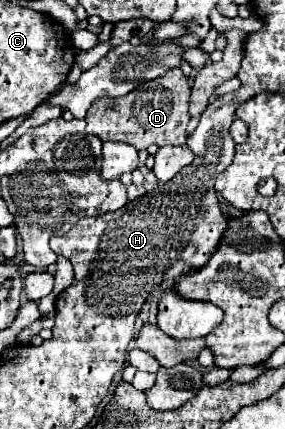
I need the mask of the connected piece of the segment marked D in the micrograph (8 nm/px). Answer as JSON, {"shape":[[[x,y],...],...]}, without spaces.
{"shape":[[[180,67],[168,69],[164,75],[138,89],[130,91],[122,101],[98,101],[94,109],[86,115],[86,131],[102,137],[102,141],[124,141],[136,145],[136,149],[146,149],[150,145],[184,145],[190,101],[190,85]]]}

